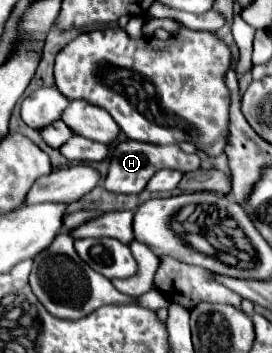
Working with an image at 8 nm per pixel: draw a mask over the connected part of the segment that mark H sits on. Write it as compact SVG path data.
M124 140L124 142L116 144L110 152L110 168L104 178L104 188L114 194L138 194L144 190L148 178L152 178L152 174L162 168L192 172L192 170L200 168L200 158L198 158L198 154L182 152L178 144L156 146L156 144L138 142L138 140Z

